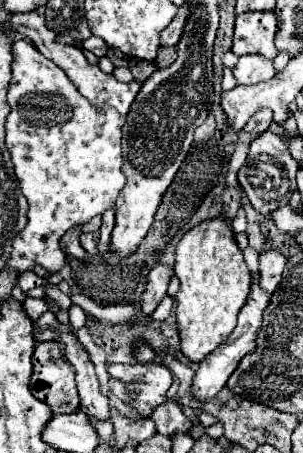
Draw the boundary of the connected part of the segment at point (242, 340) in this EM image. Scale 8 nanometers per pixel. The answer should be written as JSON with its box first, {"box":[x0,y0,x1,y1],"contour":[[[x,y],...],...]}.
{"box":[190,283,270,403],"contour":[[[254,283],[252,285],[252,293],[250,293],[250,303],[246,303],[238,315],[238,325],[236,329],[230,333],[230,337],[220,343],[210,355],[206,355],[200,363],[198,363],[198,369],[194,373],[194,381],[190,385],[190,393],[196,401],[200,403],[206,403],[210,401],[212,397],[216,397],[216,393],[226,385],[228,377],[232,375],[232,371],[238,367],[240,359],[248,353],[248,351],[254,351],[254,339],[256,339],[256,331],[260,329],[260,323],[262,323],[262,311],[264,307],[268,305],[270,301],[270,295],[264,295],[264,291],[260,291],[260,285]]]}

